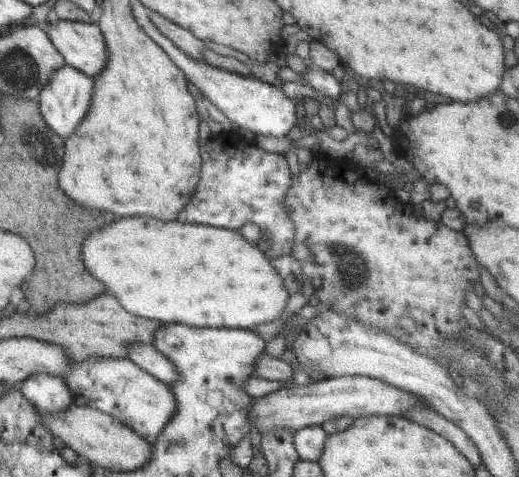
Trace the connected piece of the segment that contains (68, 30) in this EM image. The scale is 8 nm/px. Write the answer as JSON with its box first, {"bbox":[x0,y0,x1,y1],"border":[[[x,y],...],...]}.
{"bbox":[47,19,109,77],"border":[[[58,19],[50,23],[47,30],[67,64],[91,77],[98,76],[105,69],[109,59],[108,47],[97,22]]]}

